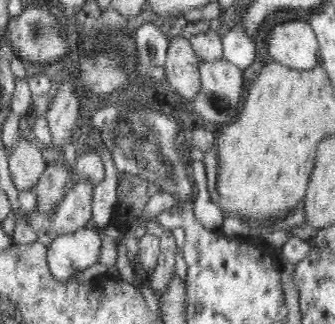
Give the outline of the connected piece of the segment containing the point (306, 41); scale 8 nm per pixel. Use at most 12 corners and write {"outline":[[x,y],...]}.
{"outline":[[304,17],[275,26],[267,46],[289,68],[311,69],[319,57]]}

